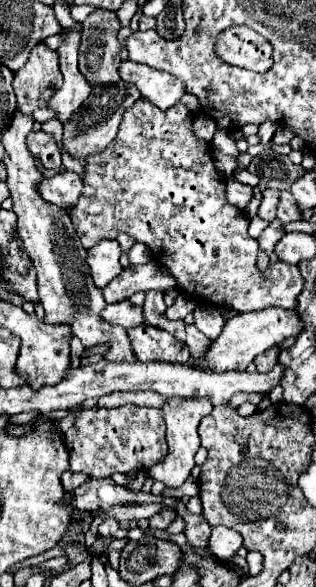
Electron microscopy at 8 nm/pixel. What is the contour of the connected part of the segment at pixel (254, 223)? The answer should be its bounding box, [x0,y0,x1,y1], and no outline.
[248,216,269,240]

